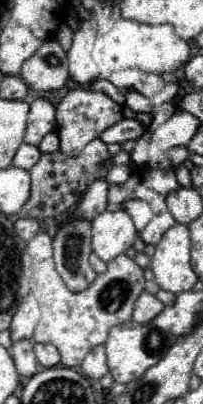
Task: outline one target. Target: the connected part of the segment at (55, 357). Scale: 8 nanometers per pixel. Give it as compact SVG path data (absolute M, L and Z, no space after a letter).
M35 345L35 355L37 355L37 361L41 363L41 367L55 367L61 359L61 355L57 353L57 347L53 345Z

